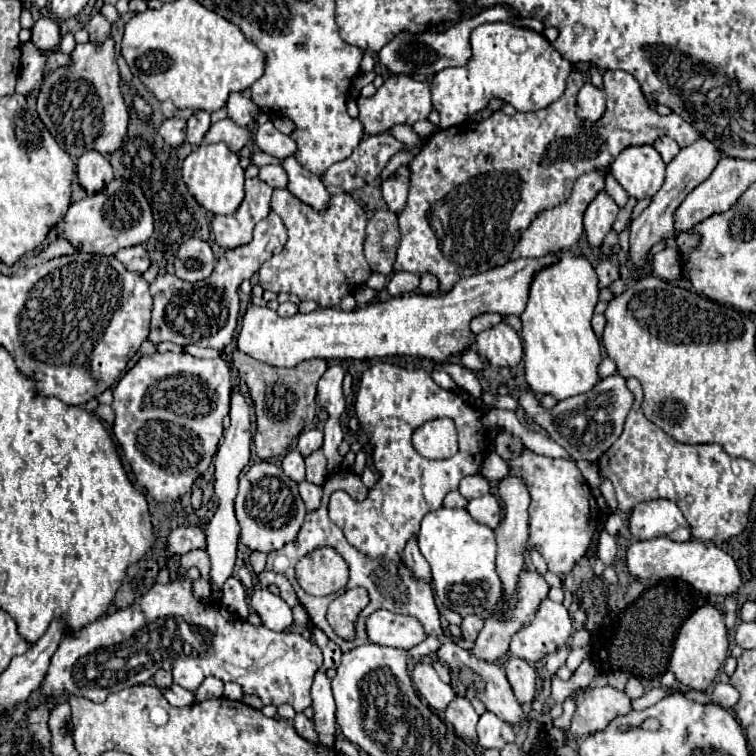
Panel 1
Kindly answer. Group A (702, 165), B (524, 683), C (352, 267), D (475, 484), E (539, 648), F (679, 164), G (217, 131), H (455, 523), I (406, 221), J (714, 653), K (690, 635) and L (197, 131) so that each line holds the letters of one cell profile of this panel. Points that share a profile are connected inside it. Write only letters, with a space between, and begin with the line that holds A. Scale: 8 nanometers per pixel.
A F
B
C
D
E
G
H
I
J K
L

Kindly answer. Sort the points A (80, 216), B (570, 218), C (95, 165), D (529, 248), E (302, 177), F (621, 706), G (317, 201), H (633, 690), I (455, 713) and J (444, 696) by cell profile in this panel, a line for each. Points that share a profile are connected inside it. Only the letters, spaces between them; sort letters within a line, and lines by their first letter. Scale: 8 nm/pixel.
A
B D
C
E G
F
H
I
J

